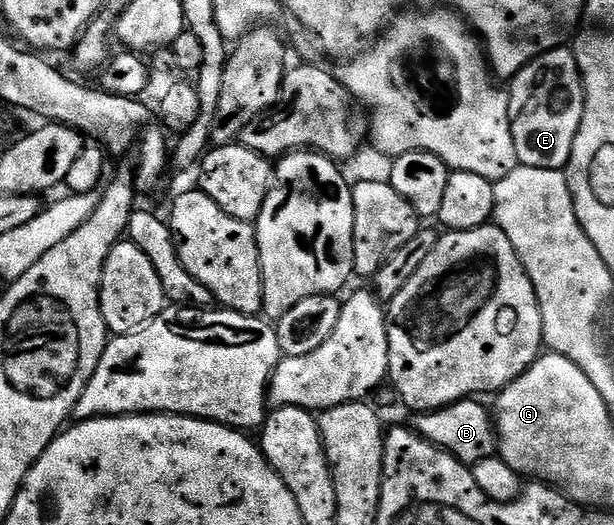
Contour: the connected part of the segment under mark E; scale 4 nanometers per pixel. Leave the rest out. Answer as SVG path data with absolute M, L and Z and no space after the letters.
M563 45L551 51L542 51L520 69L508 83L510 97L510 124L512 125L512 141L516 145L516 157L524 167L536 169L552 169L560 171L566 168L572 157L572 141L576 141L576 133L580 129L580 121L584 117L584 89L582 74L573 50Z

